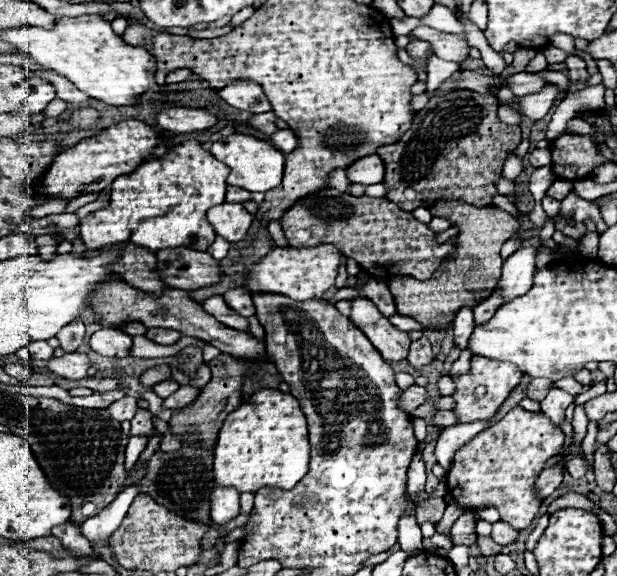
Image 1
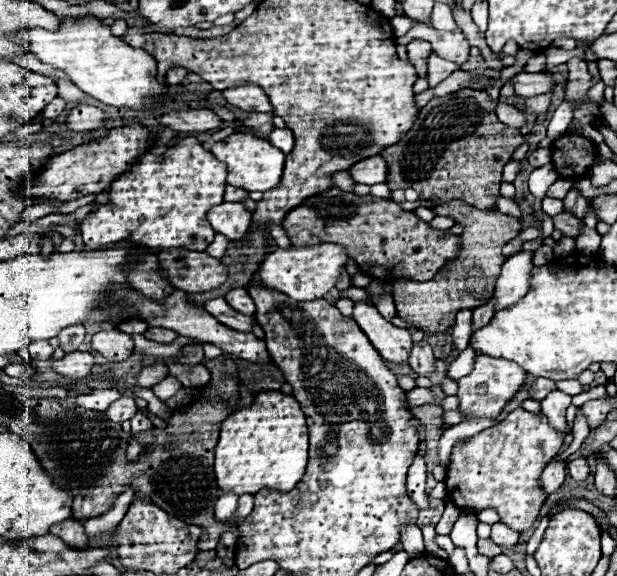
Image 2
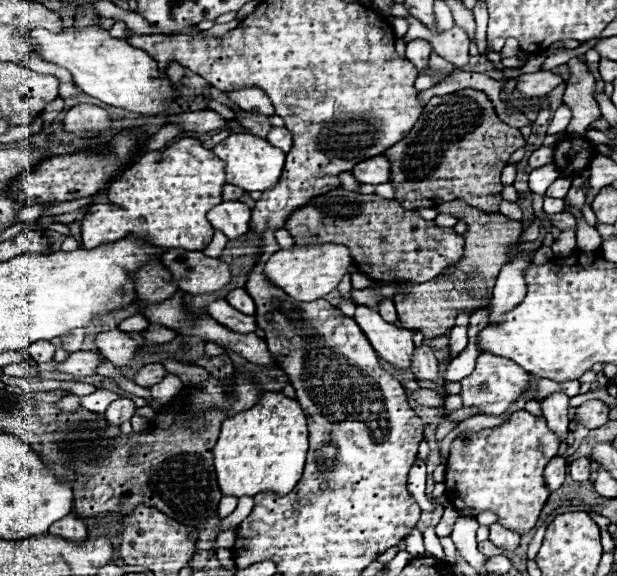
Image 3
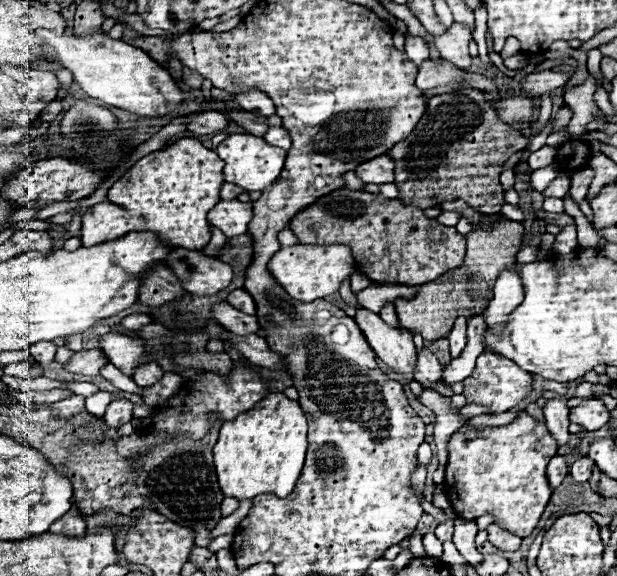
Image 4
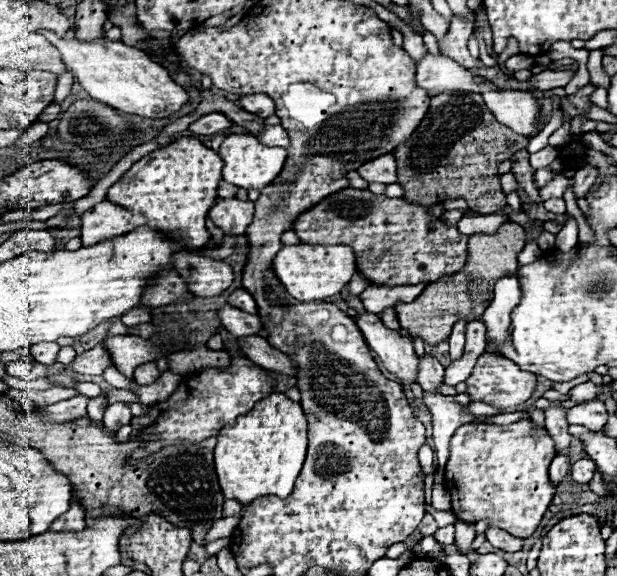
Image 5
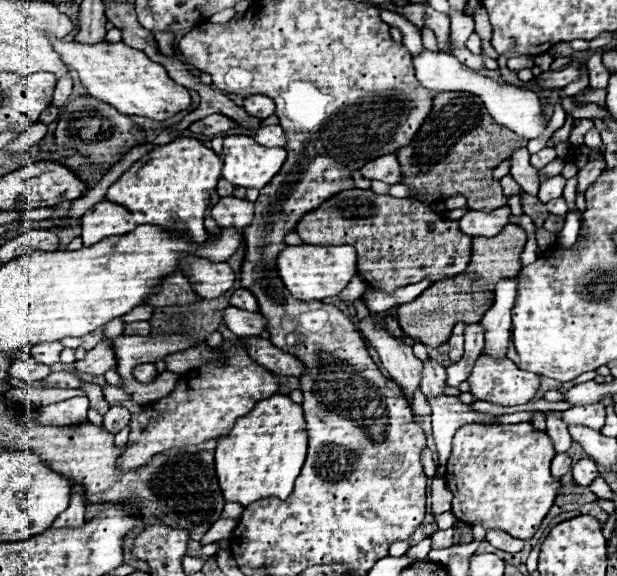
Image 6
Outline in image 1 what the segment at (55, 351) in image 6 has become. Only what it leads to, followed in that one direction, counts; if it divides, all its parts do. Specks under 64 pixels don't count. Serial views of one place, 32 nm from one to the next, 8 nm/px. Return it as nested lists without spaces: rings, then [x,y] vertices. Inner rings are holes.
[[[32,340],[28,344],[28,350],[30,350],[32,358],[36,358],[36,360],[50,360],[52,352],[54,352],[54,348],[48,342],[42,342],[42,340]]]

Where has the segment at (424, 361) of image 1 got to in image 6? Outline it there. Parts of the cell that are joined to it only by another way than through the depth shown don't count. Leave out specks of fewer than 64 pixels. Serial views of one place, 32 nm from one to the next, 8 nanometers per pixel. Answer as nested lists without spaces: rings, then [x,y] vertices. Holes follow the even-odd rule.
[[[430,360],[424,364],[424,372],[422,372],[422,382],[420,382],[420,390],[426,398],[436,398],[444,394],[444,386],[446,386],[446,368],[440,366],[438,362]]]

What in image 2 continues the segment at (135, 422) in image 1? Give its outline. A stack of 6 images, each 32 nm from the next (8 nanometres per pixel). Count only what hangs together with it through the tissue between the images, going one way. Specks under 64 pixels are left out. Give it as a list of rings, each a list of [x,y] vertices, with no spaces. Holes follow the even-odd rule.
[[[140,410],[130,420],[130,423],[131,433],[134,435],[149,431],[153,428],[153,424],[149,417]]]

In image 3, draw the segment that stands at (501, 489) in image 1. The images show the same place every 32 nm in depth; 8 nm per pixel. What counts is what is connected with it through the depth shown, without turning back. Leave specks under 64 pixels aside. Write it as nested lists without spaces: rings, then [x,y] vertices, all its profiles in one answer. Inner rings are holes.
[[[518,410],[502,426],[484,428],[452,440],[444,478],[446,496],[450,496],[452,506],[462,516],[474,518],[488,510],[498,516],[498,524],[524,536],[536,526],[550,496],[542,476],[550,458],[558,454],[558,448],[560,440],[550,432],[544,418]]]

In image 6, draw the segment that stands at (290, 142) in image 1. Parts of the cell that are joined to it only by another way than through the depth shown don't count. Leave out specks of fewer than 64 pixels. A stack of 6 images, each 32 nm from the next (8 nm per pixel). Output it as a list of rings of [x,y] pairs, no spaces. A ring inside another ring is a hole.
[[[278,124],[258,128],[258,132],[254,134],[254,140],[262,146],[286,146],[286,134]]]

